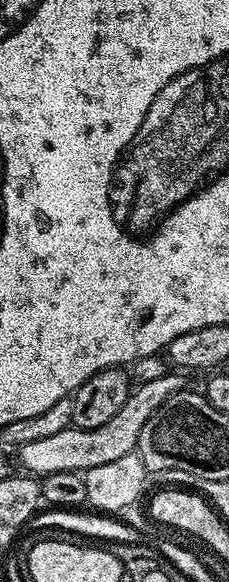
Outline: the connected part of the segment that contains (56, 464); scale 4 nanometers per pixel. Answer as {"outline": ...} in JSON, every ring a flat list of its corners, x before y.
{"outline":[[167,374,164,377,144,381,131,391,130,397,104,422,104,426,95,428,69,427,60,430,60,434,51,434,48,438,39,438,37,442,17,445,18,460,22,463,21,471,43,478,58,471,87,472,92,466,101,466,103,462,113,462,115,458,124,458,124,454,135,451,138,447,140,430,144,430,144,422,152,418,152,414,172,394,183,391,184,384,178,376]]}

